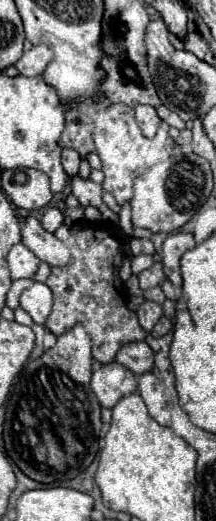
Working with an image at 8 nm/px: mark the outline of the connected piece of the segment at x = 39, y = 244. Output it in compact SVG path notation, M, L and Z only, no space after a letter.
M28 216L22 224L22 244L50 266L66 266L70 262L68 246L60 242L54 234L46 232L32 216Z

